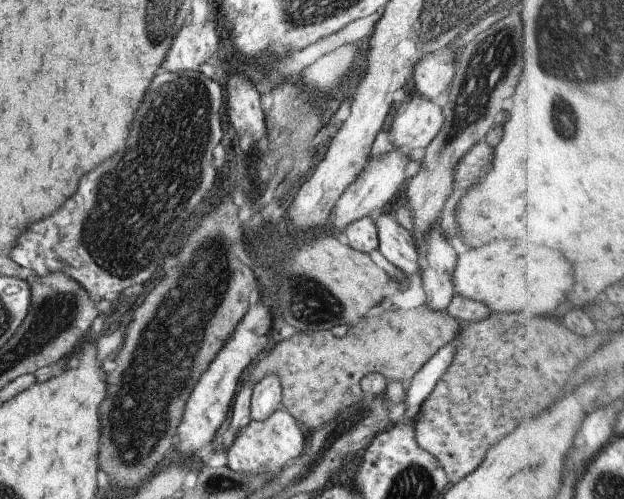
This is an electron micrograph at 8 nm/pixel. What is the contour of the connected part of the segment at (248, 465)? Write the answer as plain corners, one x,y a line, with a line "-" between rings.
279,408
268,419
261,422
251,420
242,431
237,432
231,444
225,446
227,461
225,466
244,475
278,473
302,453
306,440
307,434
296,420
287,411

